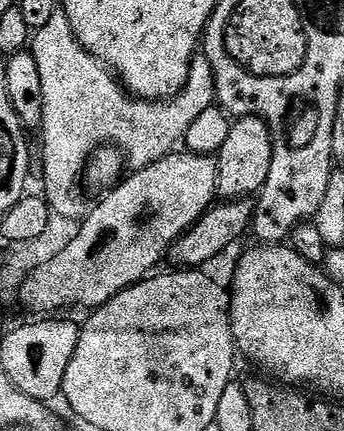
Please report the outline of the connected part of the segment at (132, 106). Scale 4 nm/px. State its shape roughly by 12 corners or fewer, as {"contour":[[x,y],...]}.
{"contour":[[53,17],[32,37],[44,83],[44,197],[78,209],[91,157],[175,152],[215,104],[210,58],[143,101]]}

